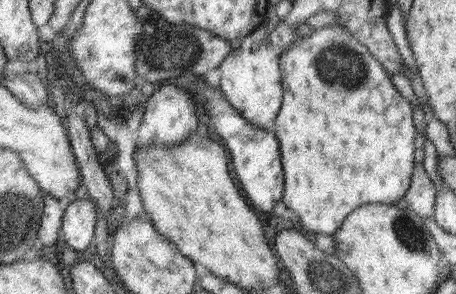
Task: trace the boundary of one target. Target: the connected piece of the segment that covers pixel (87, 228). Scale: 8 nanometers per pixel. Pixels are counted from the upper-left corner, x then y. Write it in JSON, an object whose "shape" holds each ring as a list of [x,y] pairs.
{"shape":[[[76,198],[70,202],[63,212],[61,222],[66,244],[72,250],[86,250],[94,239],[96,220],[95,206],[92,201]]]}

